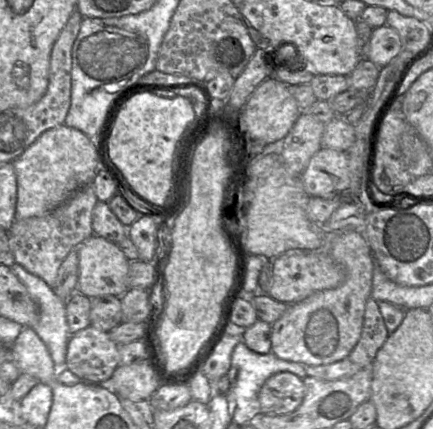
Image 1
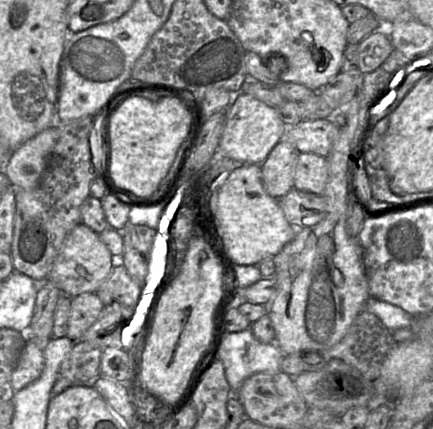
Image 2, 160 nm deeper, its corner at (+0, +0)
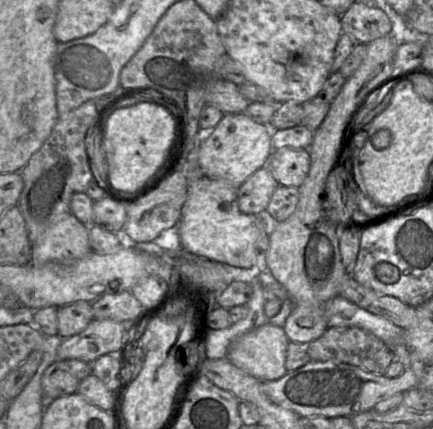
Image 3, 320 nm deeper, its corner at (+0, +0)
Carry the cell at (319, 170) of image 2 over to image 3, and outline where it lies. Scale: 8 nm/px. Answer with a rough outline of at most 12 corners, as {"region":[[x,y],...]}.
{"region":[[305,148],[274,149],[265,165],[281,186],[299,187]]}

